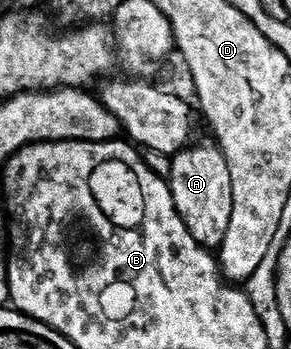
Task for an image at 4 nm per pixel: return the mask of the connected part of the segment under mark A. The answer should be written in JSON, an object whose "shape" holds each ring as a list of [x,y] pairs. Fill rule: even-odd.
{"shape":[[[195,143],[183,152],[177,152],[169,161],[168,183],[176,210],[196,242],[211,250],[221,248],[224,234],[232,223],[232,180],[228,162],[217,143]]]}

